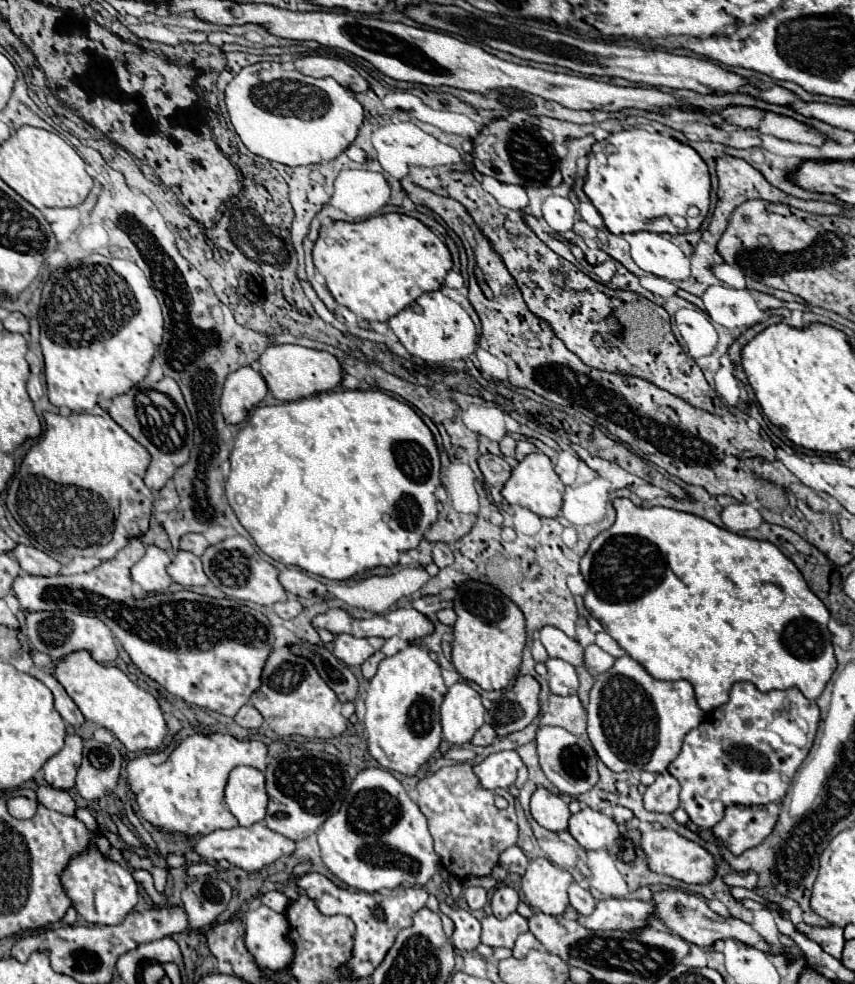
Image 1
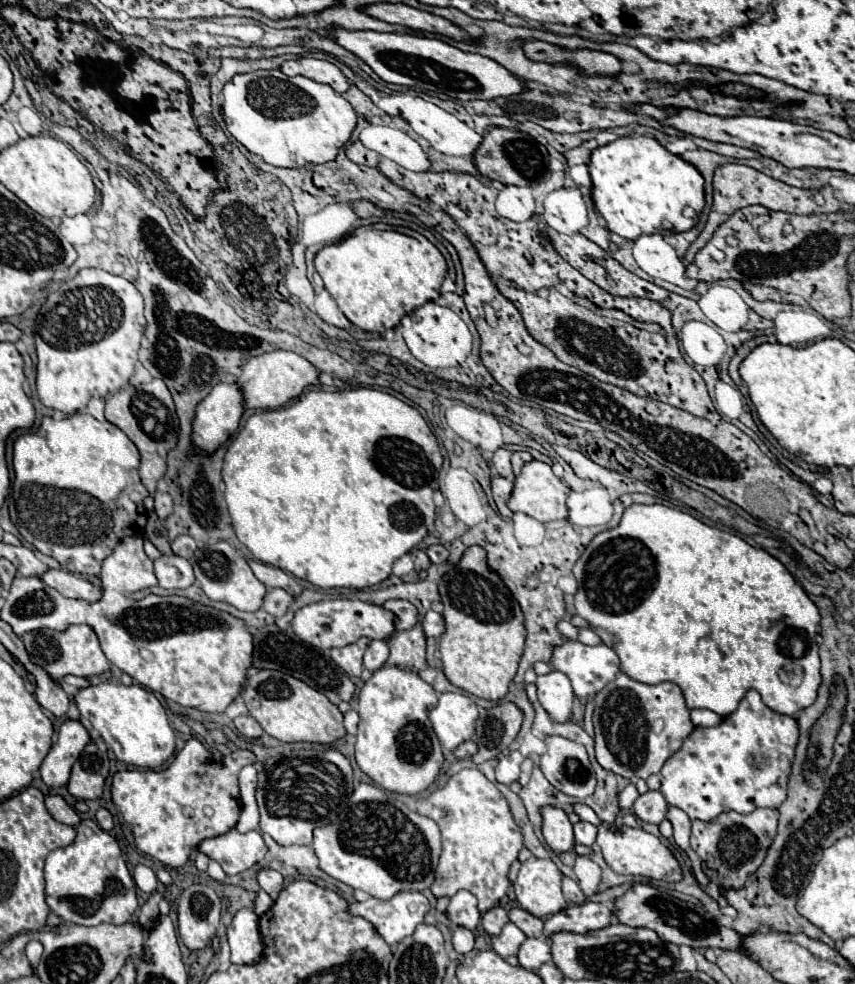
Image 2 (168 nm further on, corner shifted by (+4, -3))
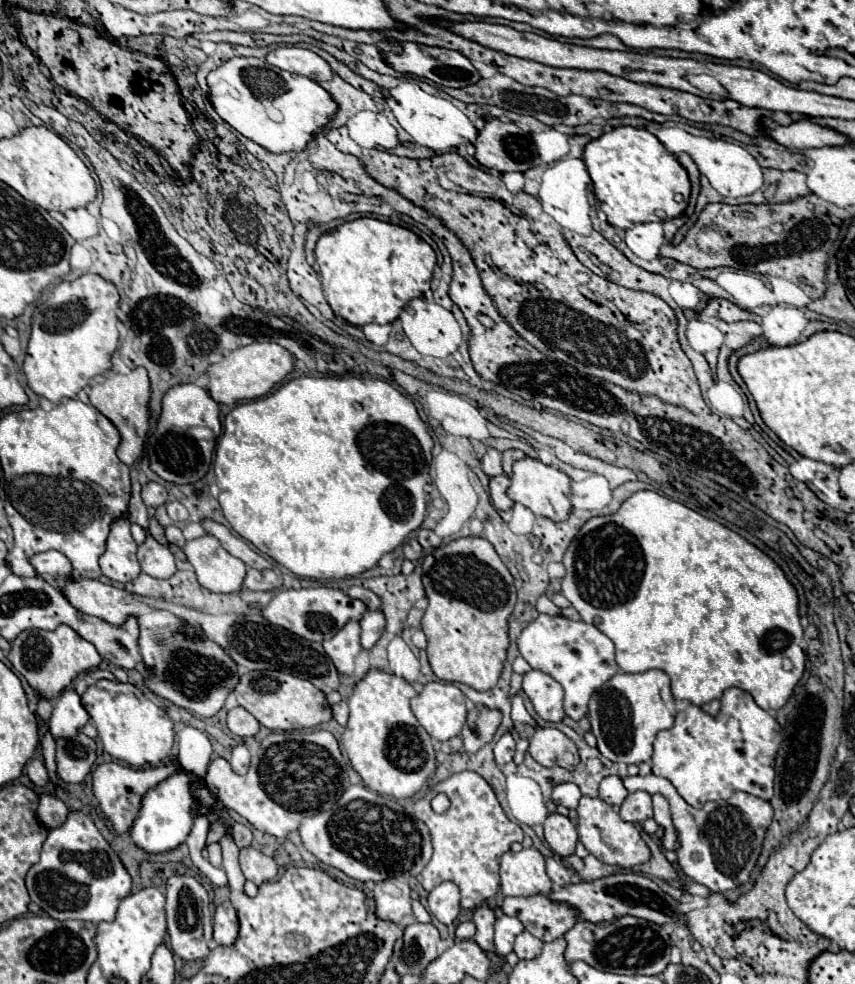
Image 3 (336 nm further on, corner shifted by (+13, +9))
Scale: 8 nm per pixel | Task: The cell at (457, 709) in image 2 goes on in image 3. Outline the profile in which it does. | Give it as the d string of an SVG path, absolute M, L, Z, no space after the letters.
M428 683L412 699L412 711L432 739L448 741L462 731L466 721L466 697L452 683Z

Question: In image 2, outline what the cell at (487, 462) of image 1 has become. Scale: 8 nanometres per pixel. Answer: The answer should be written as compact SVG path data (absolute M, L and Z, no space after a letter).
M493 475L491 477L491 491L493 491L493 499L495 499L495 505L497 505L497 509L499 509L499 513L503 515L503 517L511 517L513 513L507 509L507 499L509 499L509 495L511 495L511 489L513 489L513 483L509 481L509 479L505 479L505 477L501 477L501 475Z

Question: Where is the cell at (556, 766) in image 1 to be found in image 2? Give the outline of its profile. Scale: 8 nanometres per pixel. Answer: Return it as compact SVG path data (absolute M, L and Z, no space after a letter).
M559 735L545 737L545 745L547 751L539 763L545 779L565 795L589 797L597 781L585 747Z

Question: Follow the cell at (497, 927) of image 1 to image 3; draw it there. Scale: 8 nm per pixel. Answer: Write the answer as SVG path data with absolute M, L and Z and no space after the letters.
M502 915L496 921L496 935L494 935L494 943L496 943L498 953L508 955L512 951L516 935L520 935L522 931L524 931L524 925L520 921L516 921L516 917Z

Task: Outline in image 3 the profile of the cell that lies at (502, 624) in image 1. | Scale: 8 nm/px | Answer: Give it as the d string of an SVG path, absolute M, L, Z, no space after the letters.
M462 537L436 547L424 557L422 583L428 597L428 609L422 617L422 631L428 637L426 653L434 675L442 681L464 683L476 691L490 691L502 673L508 649L508 617L516 603L516 589L510 571L486 539Z

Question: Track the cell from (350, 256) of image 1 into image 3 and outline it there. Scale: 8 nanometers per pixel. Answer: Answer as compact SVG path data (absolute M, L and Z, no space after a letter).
M354 219L324 233L316 243L322 287L334 315L352 325L392 323L404 305L430 289L436 267L434 249L412 231L380 219Z

